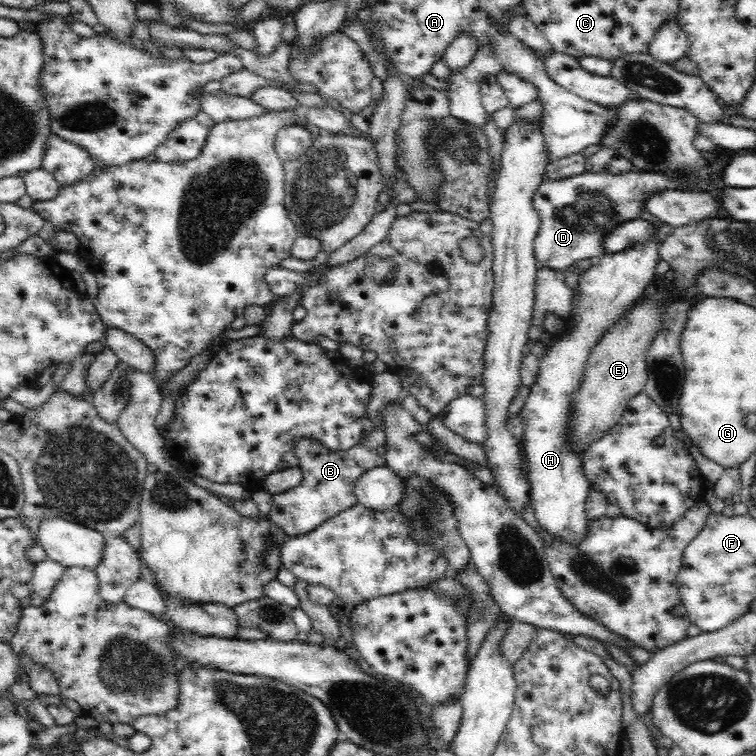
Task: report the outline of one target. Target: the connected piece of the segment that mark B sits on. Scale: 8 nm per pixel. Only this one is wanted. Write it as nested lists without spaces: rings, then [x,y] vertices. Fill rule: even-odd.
[[[369,426],[360,438],[360,442],[348,451],[331,451],[313,439],[299,439],[295,443],[294,452],[299,461],[302,480],[288,492],[272,496],[273,503],[268,514],[272,523],[283,529],[288,537],[308,534],[325,520],[357,504],[354,494],[356,481],[367,470],[385,465],[383,428]]]

